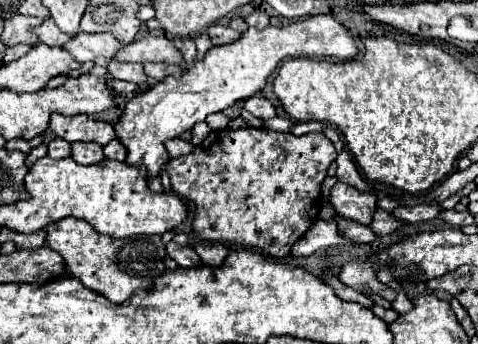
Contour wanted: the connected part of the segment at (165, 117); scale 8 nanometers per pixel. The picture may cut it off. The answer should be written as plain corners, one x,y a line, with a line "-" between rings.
313,16
281,28
249,28
233,44
211,46
205,58
197,60
189,70
183,72
183,76
167,76
165,80
157,82
149,92
137,94
133,100
129,100
121,120
115,124
117,138
129,152
125,162
143,162
149,178
157,176
163,164
169,160
163,146
167,138
181,136
181,132
191,130
193,124
203,122
209,114
221,112
239,100
247,100
249,96
265,88
265,80
273,74
279,60
299,56
331,56
349,60
357,56
357,48
351,34
333,16

